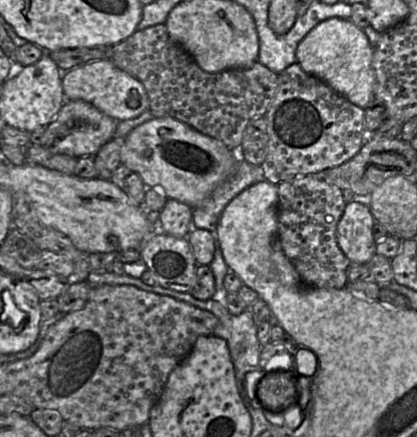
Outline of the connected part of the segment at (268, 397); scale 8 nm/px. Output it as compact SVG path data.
M271 370L264 374L256 388L261 410L282 412L297 407L296 375L287 370Z

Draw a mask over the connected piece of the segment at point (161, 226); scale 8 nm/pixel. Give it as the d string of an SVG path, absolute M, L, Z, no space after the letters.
M167 199L158 214L158 229L166 234L187 238L192 229L193 208L175 199Z

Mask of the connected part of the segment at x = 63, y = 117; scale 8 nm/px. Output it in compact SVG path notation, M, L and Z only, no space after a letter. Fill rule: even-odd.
M66 100L57 116L46 126L44 145L51 152L74 157L95 156L99 149L114 138L118 121L83 100Z

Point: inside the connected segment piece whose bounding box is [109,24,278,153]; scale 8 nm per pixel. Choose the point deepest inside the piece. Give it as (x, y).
(220, 105)

